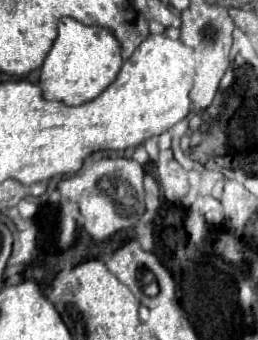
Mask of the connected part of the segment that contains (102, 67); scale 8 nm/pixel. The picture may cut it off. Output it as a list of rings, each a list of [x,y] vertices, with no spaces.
[[[60,18],[58,36],[40,68],[40,90],[44,100],[56,100],[66,106],[80,106],[94,100],[110,82],[114,82],[122,66],[120,48],[112,32],[100,26],[84,26],[74,18]]]

